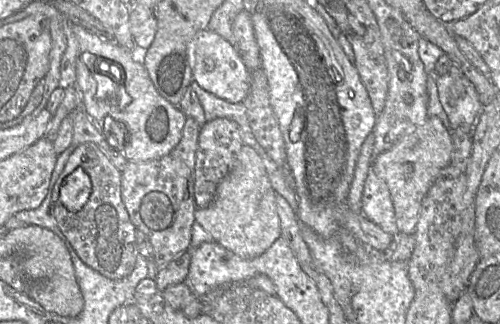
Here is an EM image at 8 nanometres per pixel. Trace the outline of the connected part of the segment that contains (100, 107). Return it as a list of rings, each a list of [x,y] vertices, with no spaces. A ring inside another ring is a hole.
[[[72,24],[71,28],[79,43],[76,60],[76,86],[80,94],[80,105],[92,119],[96,128],[119,147],[116,150],[121,152],[128,161],[147,162],[168,155],[182,136],[186,116],[181,109],[169,103],[157,92],[143,62],[134,60],[131,51],[122,48],[116,42],[100,39],[96,34],[78,24]],[[84,54],[89,54],[87,58],[95,57],[96,68],[93,68],[93,71],[83,61]],[[110,63],[115,63],[120,67],[123,74],[121,82],[116,81],[112,75],[106,72],[98,71],[99,66],[105,69],[104,65]]]

